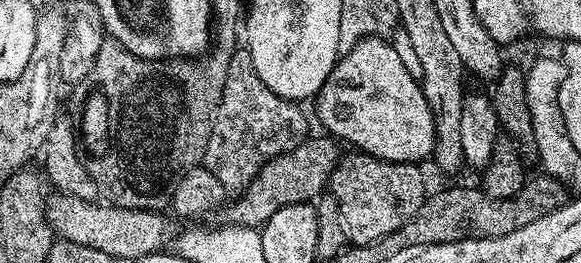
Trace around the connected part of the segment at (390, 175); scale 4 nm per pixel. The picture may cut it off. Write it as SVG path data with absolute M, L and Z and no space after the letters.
M349 152L340 159L327 187L332 201L339 204L339 216L343 216L343 228L346 239L352 245L362 246L375 240L383 240L383 236L391 236L419 208L427 197L425 178L421 175L422 167L412 162L384 162L371 154Z

